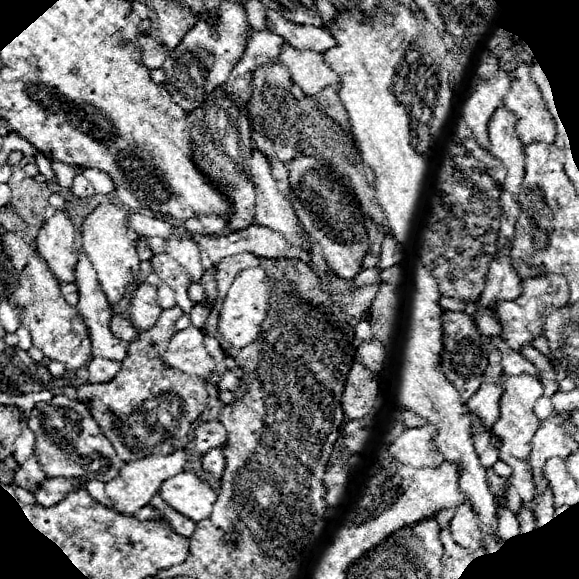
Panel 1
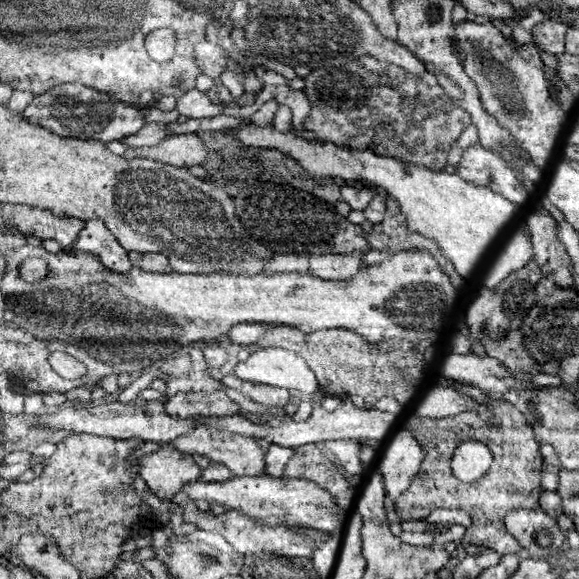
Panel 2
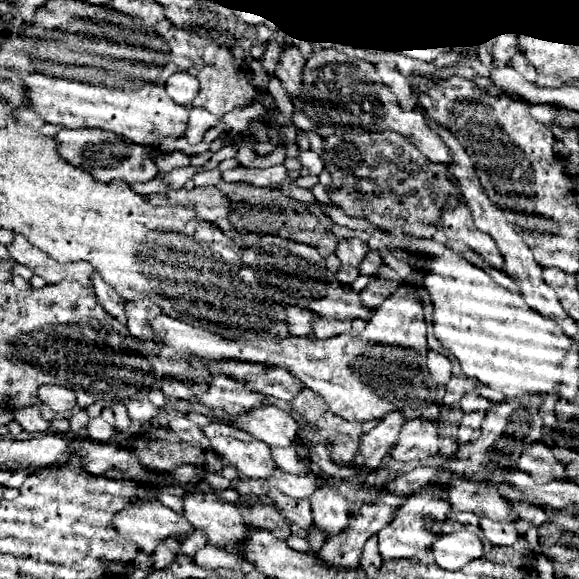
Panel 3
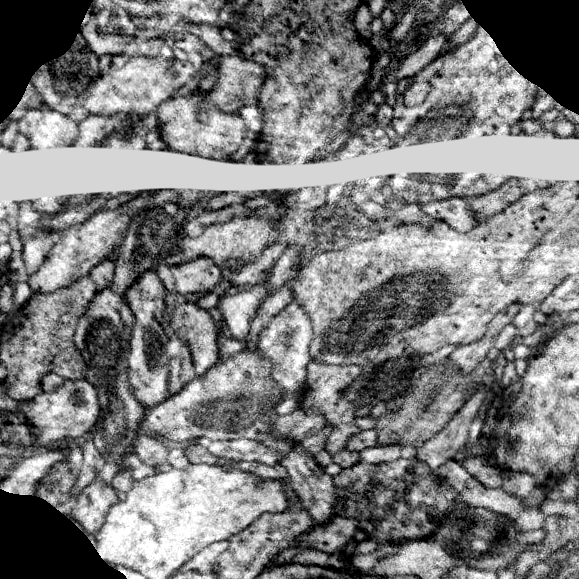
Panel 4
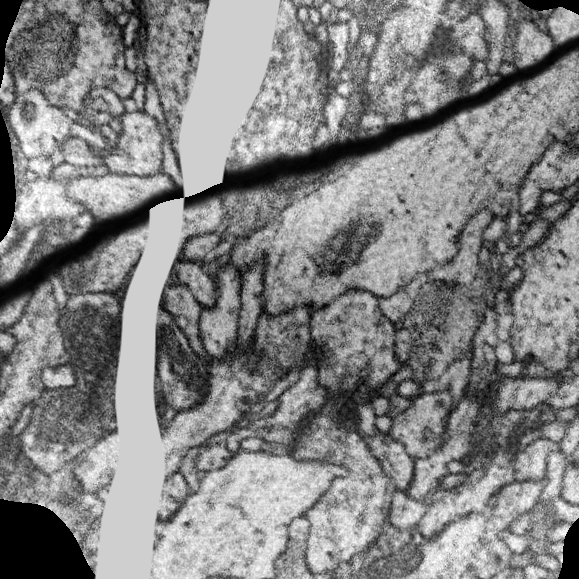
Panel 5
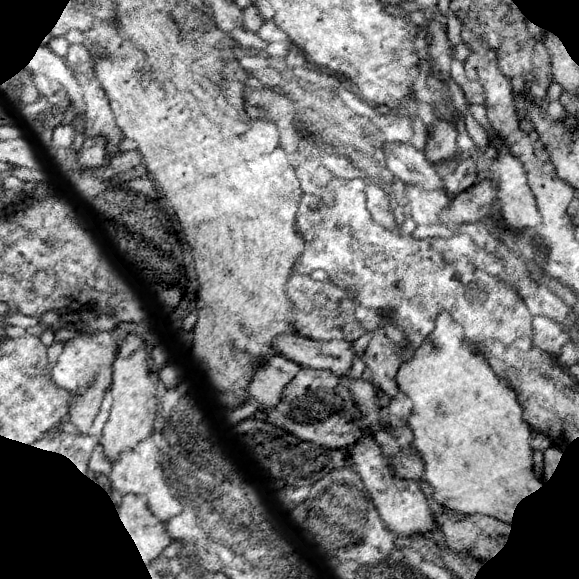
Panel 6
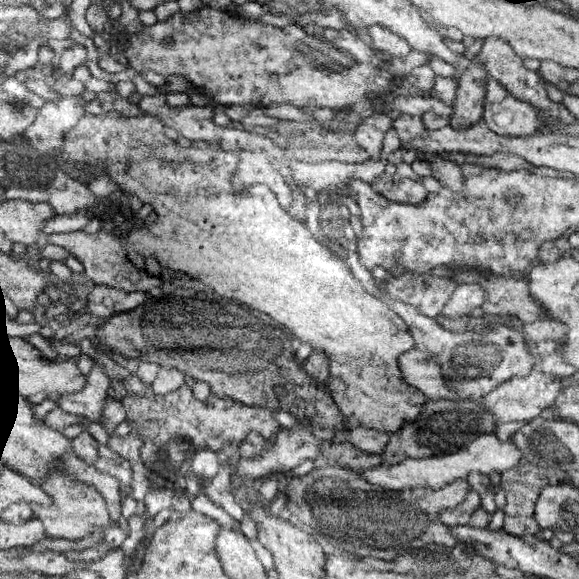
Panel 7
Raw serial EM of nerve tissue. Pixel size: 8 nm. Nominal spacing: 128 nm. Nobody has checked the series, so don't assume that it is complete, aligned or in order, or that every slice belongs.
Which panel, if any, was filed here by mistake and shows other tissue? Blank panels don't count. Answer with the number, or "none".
none

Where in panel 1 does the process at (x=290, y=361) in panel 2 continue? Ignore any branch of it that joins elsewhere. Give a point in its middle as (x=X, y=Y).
(x=183, y=251)

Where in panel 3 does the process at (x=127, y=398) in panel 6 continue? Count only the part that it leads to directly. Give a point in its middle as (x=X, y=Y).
(x=223, y=523)

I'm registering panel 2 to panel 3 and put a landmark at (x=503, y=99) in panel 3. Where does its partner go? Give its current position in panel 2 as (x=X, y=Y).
(x=492, y=21)

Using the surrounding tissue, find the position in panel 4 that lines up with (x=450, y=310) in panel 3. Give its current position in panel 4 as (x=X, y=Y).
(x=258, y=478)

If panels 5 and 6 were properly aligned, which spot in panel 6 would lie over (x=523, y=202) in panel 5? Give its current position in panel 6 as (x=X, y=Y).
(x=221, y=29)

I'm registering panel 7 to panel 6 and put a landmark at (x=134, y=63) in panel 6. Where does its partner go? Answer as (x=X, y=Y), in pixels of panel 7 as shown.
(x=104, y=204)

